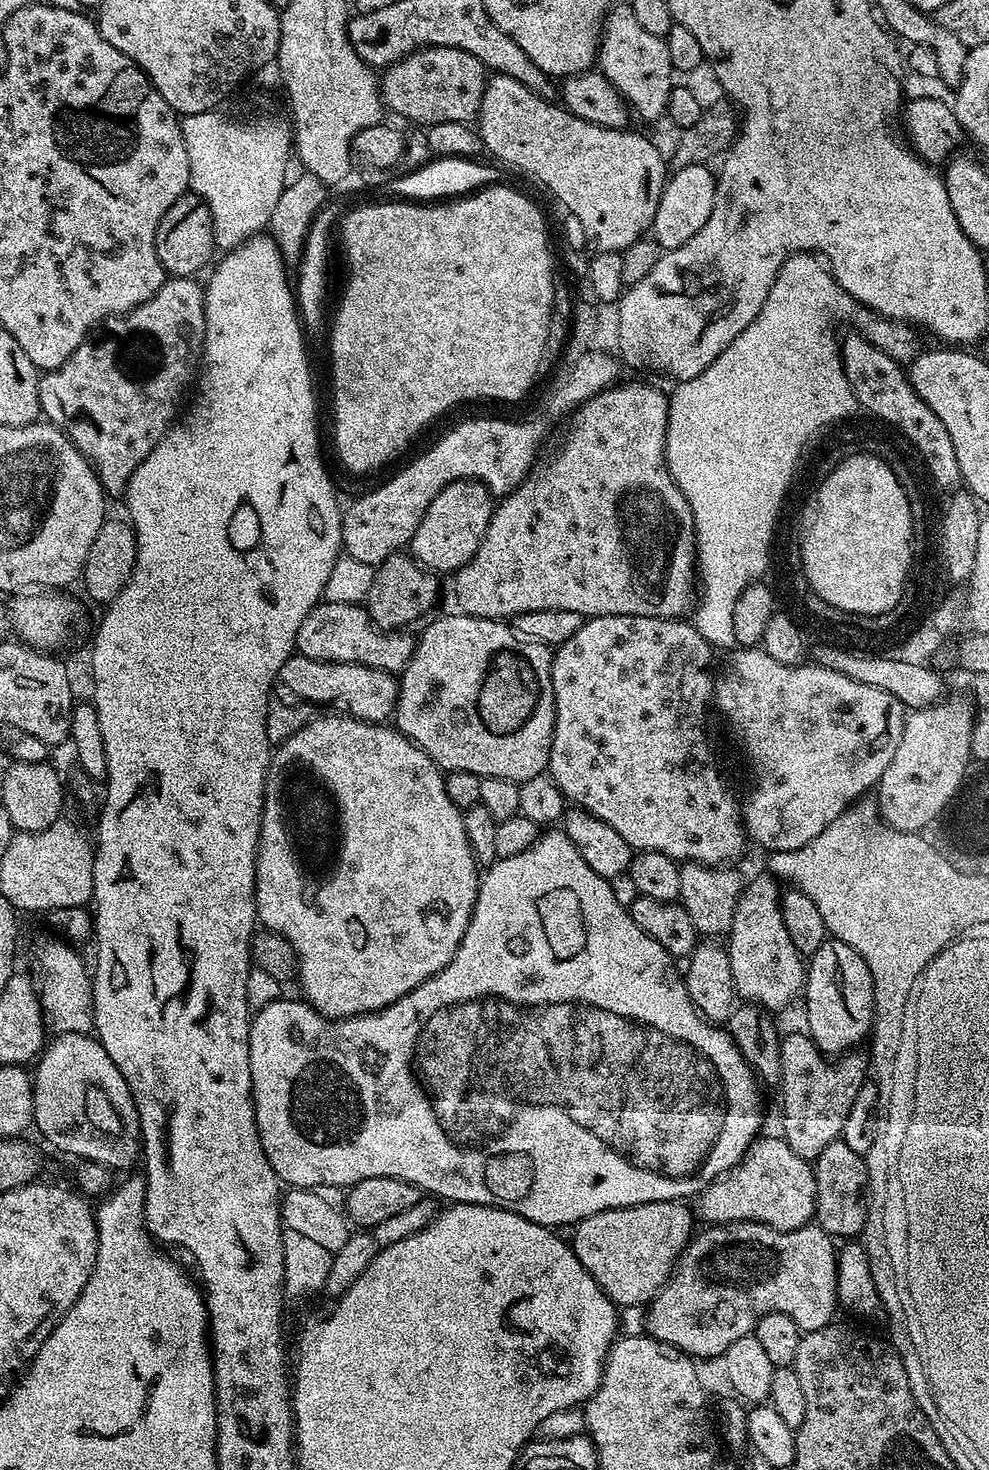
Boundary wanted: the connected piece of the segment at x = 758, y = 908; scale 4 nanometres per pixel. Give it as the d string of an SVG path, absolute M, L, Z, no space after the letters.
M767 875L756 876L741 887L738 906L734 906L732 929L726 933L726 951L737 997L776 1014L779 1008L786 1007L795 996L797 999L801 995L806 979L806 960L791 942L790 930L783 921L781 885L775 875Z

